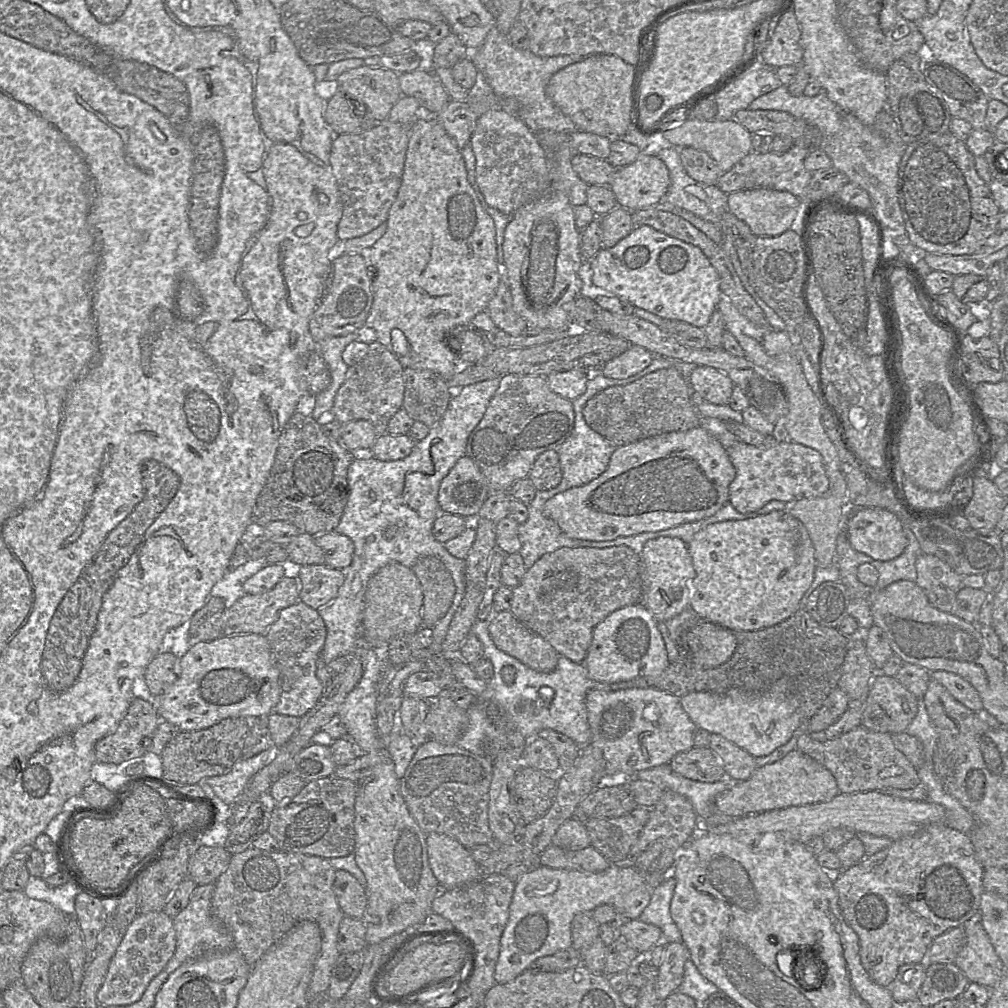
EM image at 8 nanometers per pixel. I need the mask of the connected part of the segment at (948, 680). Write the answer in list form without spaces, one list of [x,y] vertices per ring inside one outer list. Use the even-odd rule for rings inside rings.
[[[934,671],[930,678],[943,685],[948,692],[962,705],[973,712],[984,708],[976,689],[965,679],[948,671]]]

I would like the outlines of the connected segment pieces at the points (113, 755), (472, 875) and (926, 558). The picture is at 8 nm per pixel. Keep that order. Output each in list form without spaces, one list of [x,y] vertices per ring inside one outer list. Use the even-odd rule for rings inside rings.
[[[134,697],[117,730],[95,744],[97,762],[121,764],[147,753],[145,740],[151,739],[161,719],[153,705]]]
[[[445,834],[426,835],[430,868],[442,890],[474,882],[482,877],[482,868],[473,859],[470,849]]]
[[[921,553],[916,560],[916,584],[936,609],[953,614],[956,594],[962,588],[962,576],[939,558]]]

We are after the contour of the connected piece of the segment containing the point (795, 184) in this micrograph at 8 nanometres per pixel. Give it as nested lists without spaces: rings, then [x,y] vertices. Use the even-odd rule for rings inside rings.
[[[794,144],[782,155],[773,152],[759,154],[752,151],[735,164],[730,171],[722,174],[717,182],[717,187],[727,195],[743,190],[767,189],[789,192],[795,197],[801,198],[812,176],[812,173],[804,167],[804,160],[809,152],[810,150],[805,144]]]

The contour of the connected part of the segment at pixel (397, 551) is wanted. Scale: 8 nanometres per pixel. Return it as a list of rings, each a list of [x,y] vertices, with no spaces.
[[[496,377],[455,390],[442,418],[436,425],[430,428],[425,438],[419,442],[415,442],[411,453],[407,457],[395,461],[381,461],[374,457],[369,459],[354,459],[348,468],[349,497],[335,531],[349,537],[353,541],[353,559],[350,566],[345,570],[345,580],[338,590],[336,597],[317,611],[326,626],[326,639],[321,652],[325,663],[328,665],[338,657],[345,656],[349,658],[350,654],[356,654],[361,659],[363,665],[362,678],[355,688],[346,696],[338,711],[338,716],[346,726],[347,736],[351,736],[355,740],[360,751],[364,754],[374,750],[385,751],[385,740],[383,740],[377,732],[377,703],[383,654],[367,646],[362,637],[364,597],[368,583],[378,570],[392,562],[397,562],[412,568],[419,557],[435,556],[440,559],[449,570],[456,587],[452,605],[447,612],[453,607],[458,608],[461,604],[467,588],[465,559],[452,556],[446,550],[444,544],[438,542],[432,533],[435,520],[445,513],[439,505],[438,493],[442,480],[447,476],[456,462],[465,456],[468,437],[483,418],[491,398],[500,385],[500,380],[501,377]]]

